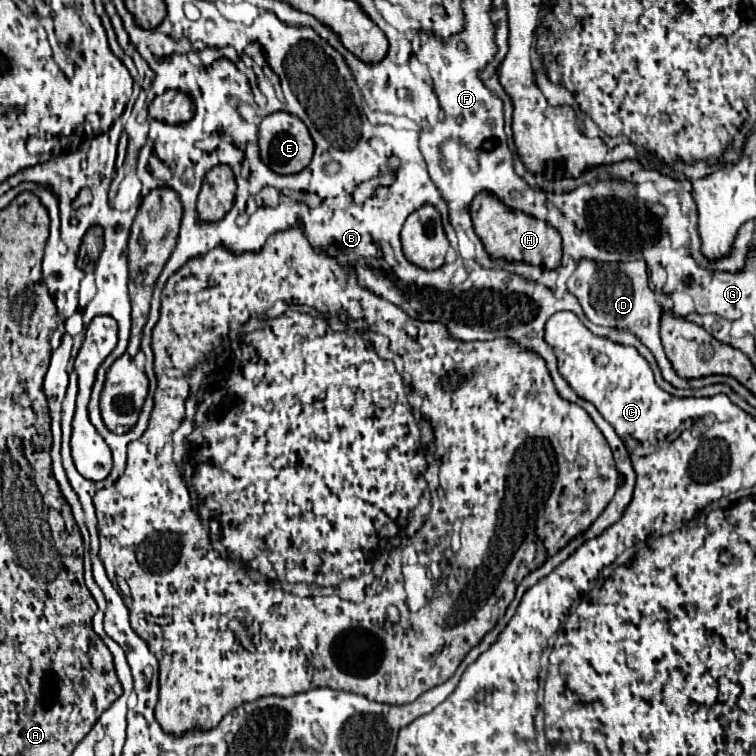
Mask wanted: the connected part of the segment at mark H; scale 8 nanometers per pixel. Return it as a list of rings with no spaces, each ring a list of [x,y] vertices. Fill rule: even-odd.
[[[481,192],[471,202],[471,218],[475,234],[481,238],[491,258],[507,262],[527,262],[531,266],[541,266],[547,270],[555,270],[561,266],[561,236],[549,224],[535,220],[519,210],[507,208],[503,202],[487,192]]]

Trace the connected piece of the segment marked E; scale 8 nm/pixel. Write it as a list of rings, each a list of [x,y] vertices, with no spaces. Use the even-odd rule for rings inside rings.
[[[275,112],[261,120],[259,124],[259,154],[261,162],[269,166],[277,174],[297,174],[309,166],[313,158],[313,140],[305,128],[305,124],[287,112]]]

